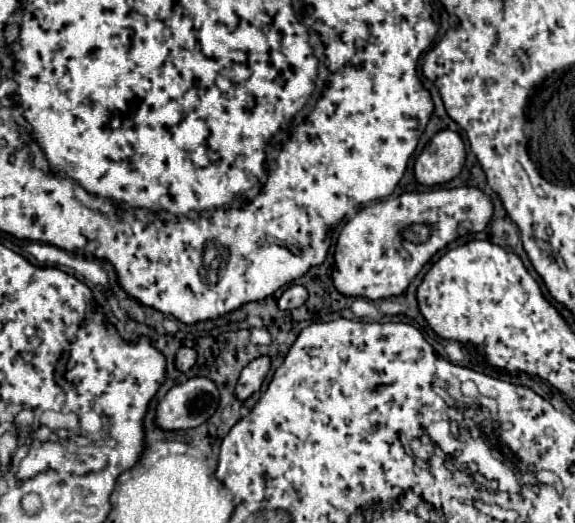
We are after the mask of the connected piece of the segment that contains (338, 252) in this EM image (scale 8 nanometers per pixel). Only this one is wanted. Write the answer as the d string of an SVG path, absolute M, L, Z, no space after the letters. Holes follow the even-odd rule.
M477 187L431 189L431 191L423 191L423 193L403 193L403 195L395 197L395 199L389 197L385 201L367 205L361 211L357 211L357 215L351 221L347 221L347 225L341 229L341 233L337 237L335 255L333 255L335 263L333 263L333 273L331 273L333 285L345 297L367 297L371 301L387 299L387 297L397 297L397 295L401 295L409 287L409 283L415 279L415 275L423 269L423 265L439 249L443 249L447 243L451 243L459 235L485 231L485 227L491 221L491 217L493 217L493 203ZM413 223L429 225L431 227L429 239L421 244L415 244L406 239L402 239L402 243L397 243L399 231L403 227L407 227L407 225L413 225Z

